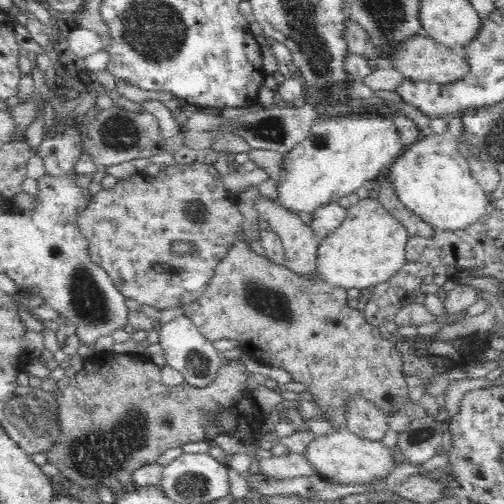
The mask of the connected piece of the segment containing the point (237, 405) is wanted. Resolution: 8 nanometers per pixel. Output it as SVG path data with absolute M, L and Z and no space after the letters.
M98 353L91 355L88 359L85 359L84 368L79 372L76 371L74 378L67 377L62 378L56 384L56 392L54 396L57 402L57 423L59 435L55 440L55 443L49 448L46 449L43 453L46 455L47 462L54 464L60 472L61 479L68 480L80 488L90 488L90 490L100 490L100 488L108 488L112 492L121 492L121 488L126 488L126 486L136 486L134 482L134 472L142 466L148 466L148 464L155 463L158 460L158 456L162 456L166 450L170 450L174 447L181 447L184 444L189 442L200 442L200 440L206 440L206 432L210 427L210 423L220 430L220 433L225 434L230 432L231 435L236 435L238 437L256 437L262 430L261 426L264 421L265 414L261 409L254 409L252 404L252 398L250 396L250 389L248 389L248 382L250 372L246 369L244 362L238 362L236 360L229 360L223 368L220 369L219 376L216 378L216 381L208 387L205 388L195 388L187 384L185 381L178 385L176 388L167 387L161 381L160 367L153 363L151 360L147 359L142 355L128 355L128 354L117 354L117 353Z

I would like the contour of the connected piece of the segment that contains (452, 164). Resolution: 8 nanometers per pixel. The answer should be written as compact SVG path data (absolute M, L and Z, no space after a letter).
M462 117L450 118L446 132L423 136L418 142L408 145L376 181L378 183L383 178L394 181L398 199L434 230L457 231L468 228L482 218L486 206L490 204L487 194L472 176L466 156L458 150L461 128Z

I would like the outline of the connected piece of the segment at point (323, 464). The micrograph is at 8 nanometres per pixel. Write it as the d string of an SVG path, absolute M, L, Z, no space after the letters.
M347 429L317 435L303 455L316 474L336 484L366 485L387 477L396 470L394 455L383 442L364 440Z

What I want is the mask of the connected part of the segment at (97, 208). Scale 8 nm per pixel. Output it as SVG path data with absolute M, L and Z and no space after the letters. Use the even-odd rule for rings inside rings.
M176 163L167 165L155 176L136 174L126 180L118 179L113 188L102 189L91 196L77 216L78 230L86 239L90 261L106 272L125 298L133 298L138 304L162 311L180 309L180 306L199 300L230 248L242 240L245 217L238 208L238 195L226 188L222 178L218 170L208 163ZM174 242L186 242L192 252L177 254L173 250Z

